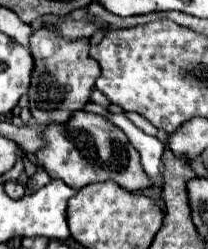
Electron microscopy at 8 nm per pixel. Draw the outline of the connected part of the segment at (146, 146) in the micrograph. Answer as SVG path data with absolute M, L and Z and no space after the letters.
M88 102L84 110L99 115L105 115L107 119L112 119L112 123L116 127L120 127L122 131L126 131L126 137L130 139L130 143L134 145L134 149L140 153L140 163L142 163L142 169L144 173L154 181L158 183L162 179L162 153L164 153L164 147L162 143L156 139L156 137L150 137L146 135L144 131L140 131L138 127L134 127L124 113L111 114L107 112L105 107L102 107L96 103Z

